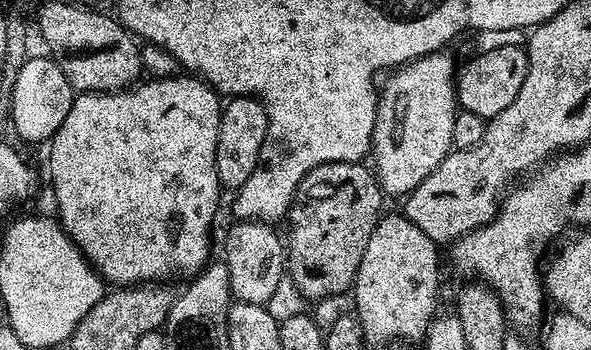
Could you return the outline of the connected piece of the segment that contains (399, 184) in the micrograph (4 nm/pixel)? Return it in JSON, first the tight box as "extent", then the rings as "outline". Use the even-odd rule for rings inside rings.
{"extent":[370,51,457,194],"outline":[[[440,51],[407,62],[378,94],[370,156],[375,157],[373,172],[384,194],[413,192],[452,152],[457,61],[455,65],[454,59],[447,55]]]}

